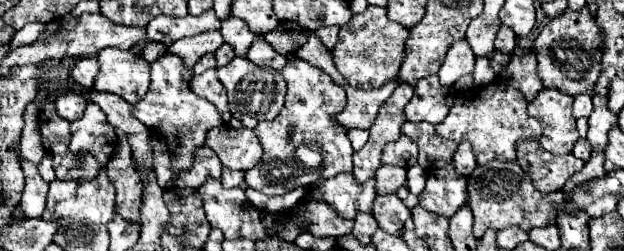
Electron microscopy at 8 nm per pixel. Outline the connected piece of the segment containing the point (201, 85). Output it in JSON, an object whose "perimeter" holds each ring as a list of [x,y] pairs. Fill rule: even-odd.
{"perimeter":[[[206,70],[204,74],[194,76],[192,82],[190,82],[190,90],[192,90],[194,94],[198,94],[200,98],[212,102],[212,104],[218,108],[218,112],[220,112],[220,116],[222,116],[224,122],[228,122],[228,120],[232,118],[232,114],[230,114],[230,110],[228,110],[226,90],[224,90],[224,86],[222,86],[220,80],[218,80],[216,70]]]}

